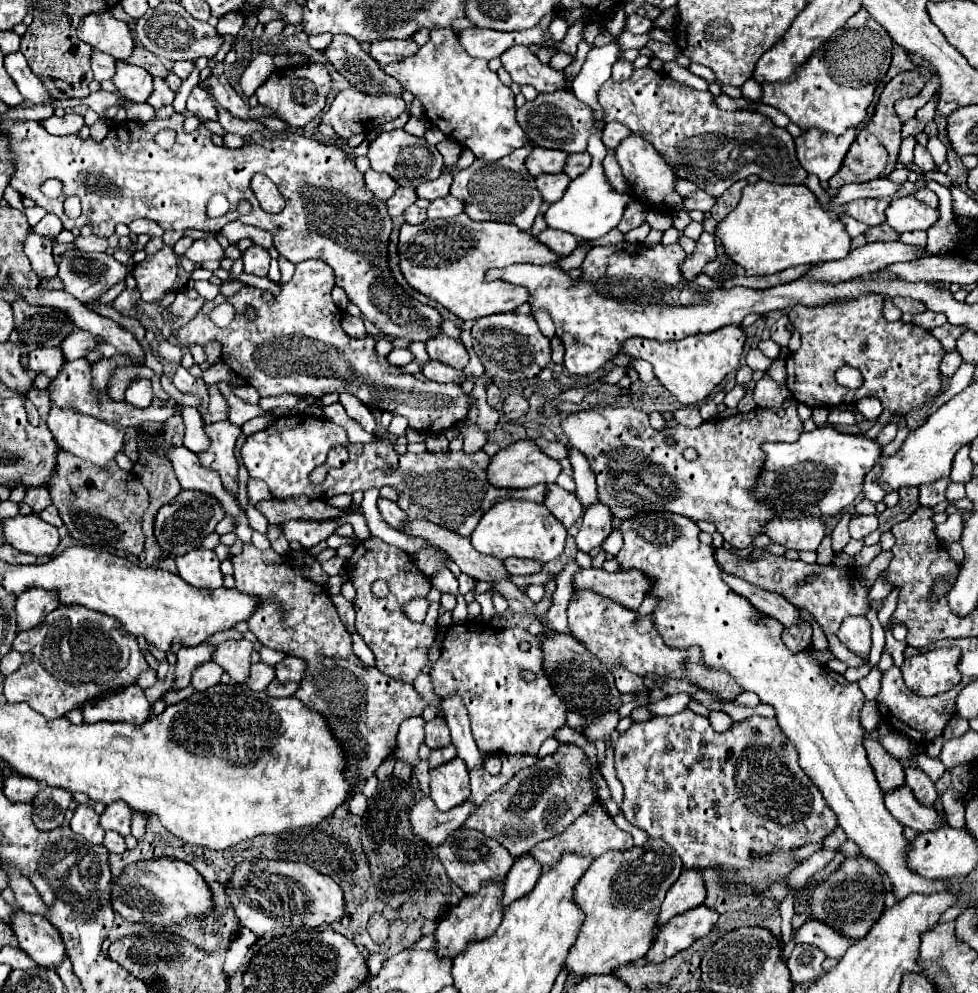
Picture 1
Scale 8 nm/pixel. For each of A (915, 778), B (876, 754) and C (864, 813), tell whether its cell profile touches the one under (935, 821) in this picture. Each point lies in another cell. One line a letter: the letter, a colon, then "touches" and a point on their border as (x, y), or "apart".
A: touches (915, 796)
B: touches (894, 788)
C: touches (890, 812)

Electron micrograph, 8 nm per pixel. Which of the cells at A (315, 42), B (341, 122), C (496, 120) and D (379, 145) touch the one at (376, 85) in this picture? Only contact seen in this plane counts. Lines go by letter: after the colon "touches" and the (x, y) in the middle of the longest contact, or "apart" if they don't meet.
A: touches (329, 43)
B: touches (375, 93)
C: touches (393, 78)
D: apart

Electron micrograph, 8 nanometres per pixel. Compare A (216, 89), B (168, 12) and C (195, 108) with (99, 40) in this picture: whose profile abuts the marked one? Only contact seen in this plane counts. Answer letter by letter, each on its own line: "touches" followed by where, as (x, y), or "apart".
A: apart
B: touches (134, 37)
C: apart

